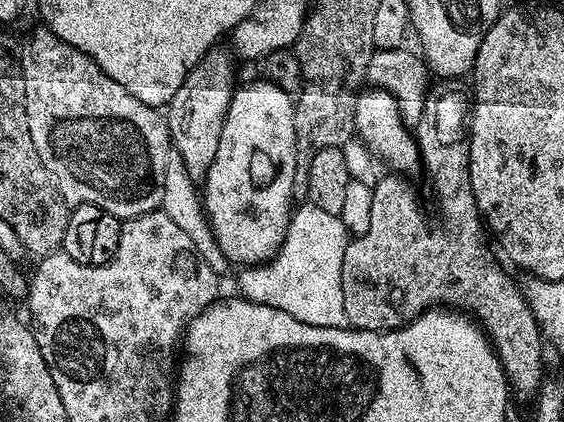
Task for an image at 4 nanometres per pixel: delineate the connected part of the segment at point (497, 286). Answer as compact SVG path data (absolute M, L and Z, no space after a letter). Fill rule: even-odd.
M439 80L428 93L419 121L414 123L413 133L419 144L422 169L435 181L435 194L439 197L439 226L431 226L419 207L419 198L403 176L383 178L373 186L373 209L369 219L369 232L352 237L345 248L341 265L341 293L344 297L348 327L357 330L399 330L409 325L425 310L454 308L466 312L487 335L487 341L495 349L495 355L503 365L507 384L521 397L529 399L539 392L545 381L543 374L543 346L545 339L531 311L526 293L499 267L493 255L487 254L483 243L485 226L469 180L469 148L465 141L465 127L469 122L469 94L459 90L455 80Z

